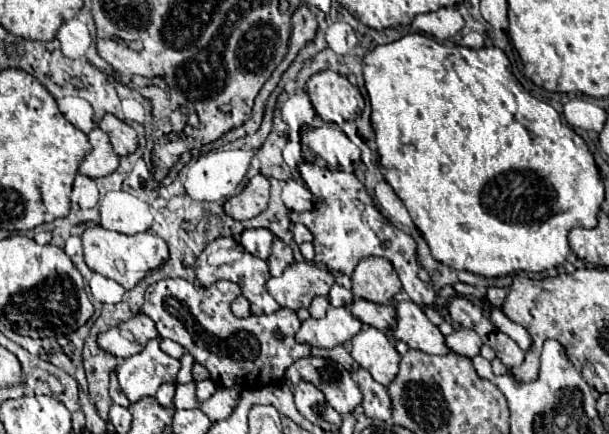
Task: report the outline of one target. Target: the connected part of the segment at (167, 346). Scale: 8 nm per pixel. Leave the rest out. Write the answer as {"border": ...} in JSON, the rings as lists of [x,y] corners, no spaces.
{"border":[[[162,339],[160,341],[160,348],[164,353],[168,353],[170,357],[174,357],[174,359],[182,359],[184,353],[186,353],[186,349],[182,345],[178,345],[178,343],[170,339]]]}

